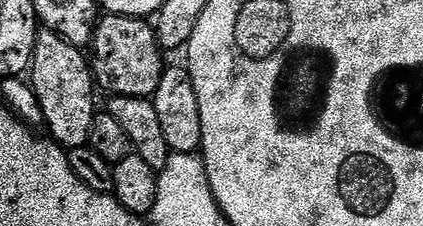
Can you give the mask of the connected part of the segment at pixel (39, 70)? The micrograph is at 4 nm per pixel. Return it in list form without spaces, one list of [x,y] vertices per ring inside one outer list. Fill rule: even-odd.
[[[39,29],[34,45],[34,59],[31,60],[28,71],[28,81],[36,92],[36,100],[40,100],[42,121],[45,129],[50,129],[49,137],[67,152],[75,152],[74,150],[80,149],[81,146],[85,147],[90,141],[96,113],[96,83],[87,55],[56,32]]]

